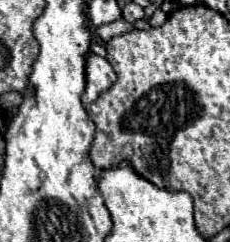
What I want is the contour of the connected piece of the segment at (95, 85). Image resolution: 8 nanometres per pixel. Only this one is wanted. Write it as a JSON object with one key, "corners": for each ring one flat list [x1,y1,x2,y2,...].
{"corners":[[89,53,87,57,87,89,83,95,83,105,91,105,101,93,105,93,117,81,117,73,107,59]]}

